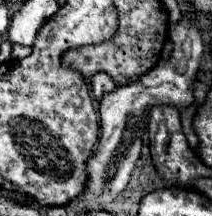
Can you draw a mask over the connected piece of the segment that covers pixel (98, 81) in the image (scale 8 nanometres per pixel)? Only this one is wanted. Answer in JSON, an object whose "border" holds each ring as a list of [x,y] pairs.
{"border":[[[95,74],[93,78],[91,78],[91,90],[93,90],[93,94],[95,94],[95,98],[97,100],[101,100],[101,96],[105,94],[105,92],[111,92],[111,90],[115,90],[115,82],[111,80],[111,76],[109,74]]]}

